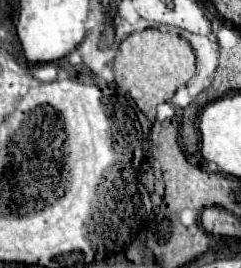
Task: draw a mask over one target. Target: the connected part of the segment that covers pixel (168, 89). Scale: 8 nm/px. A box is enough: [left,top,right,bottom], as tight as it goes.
[113,29,195,121]

